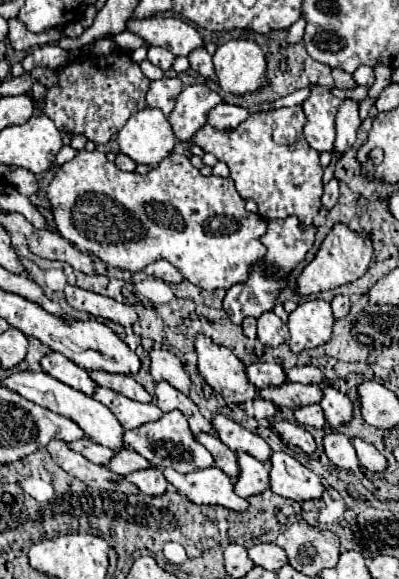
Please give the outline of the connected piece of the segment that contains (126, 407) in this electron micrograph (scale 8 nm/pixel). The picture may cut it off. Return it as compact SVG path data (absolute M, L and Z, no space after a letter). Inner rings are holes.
M96 387L92 397L96 401L104 403L116 415L116 419L122 423L124 429L140 427L152 419L160 419L160 415L162 415L162 411L156 407L156 403L138 403L138 401L132 401L106 387Z

